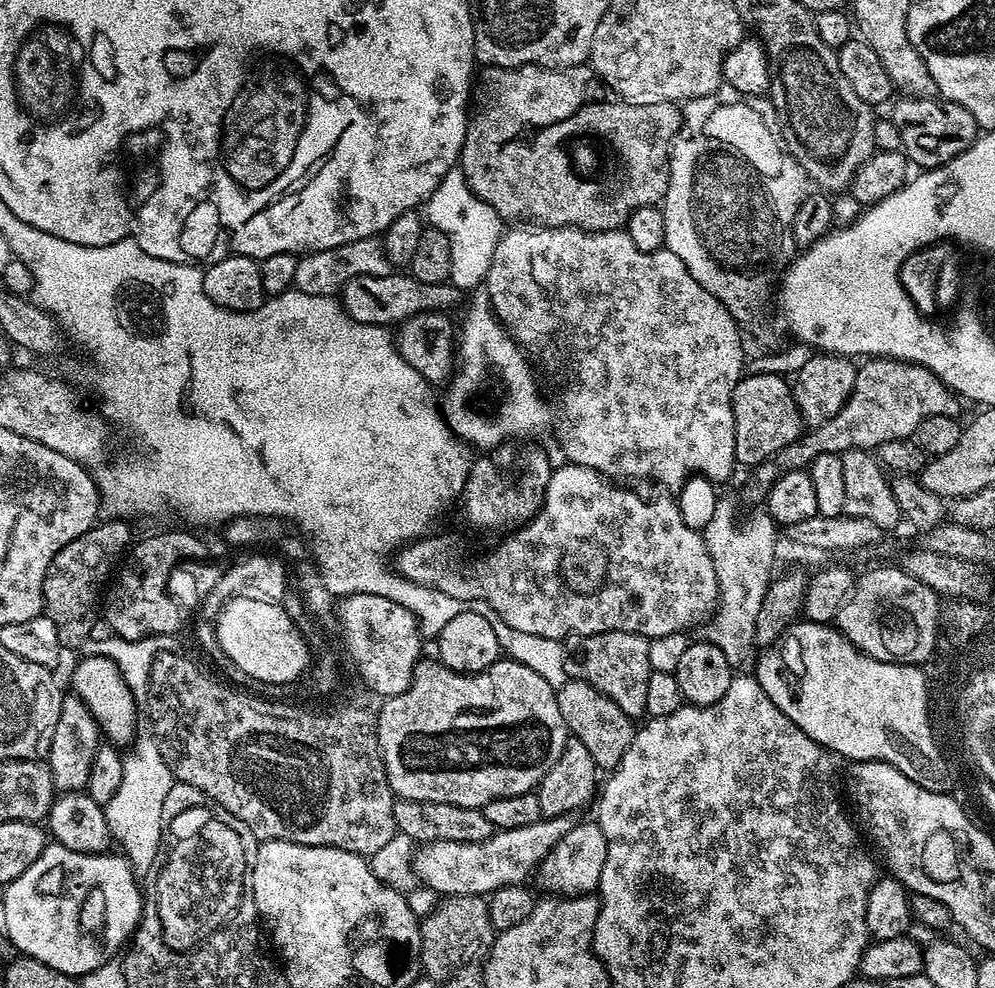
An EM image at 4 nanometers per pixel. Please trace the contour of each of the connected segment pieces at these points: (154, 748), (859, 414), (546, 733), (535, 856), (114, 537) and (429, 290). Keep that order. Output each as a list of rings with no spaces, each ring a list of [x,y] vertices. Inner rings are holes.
[[[151,735],[142,736],[135,741],[131,749],[133,752],[123,757],[124,773],[121,785],[108,804],[104,805],[106,822],[112,832],[113,841],[117,845],[120,843],[119,851],[140,874],[143,874],[152,863],[155,865],[161,855],[160,827],[166,824],[162,814],[162,802],[165,801],[166,794],[169,794],[174,783],[172,771],[168,769],[160,753],[160,745]]]
[[[887,358],[865,359],[856,369],[856,385],[842,410],[838,410],[838,414],[834,414],[834,418],[825,424],[805,431],[800,439],[778,450],[778,454],[755,465],[751,469],[752,477],[744,488],[744,496],[752,503],[750,505],[759,505],[767,501],[768,492],[782,473],[807,469],[818,454],[842,453],[855,448],[875,450],[882,446],[882,442],[894,442],[894,438],[907,440],[915,437],[920,423],[926,418],[934,418],[934,414],[959,417],[959,403],[961,401],[956,393],[920,364]]]
[[[501,658],[495,664],[491,664],[484,672],[455,672],[446,665],[437,662],[435,659],[421,659],[416,665],[410,686],[402,690],[402,694],[389,696],[383,701],[380,708],[380,716],[375,717],[376,737],[380,743],[380,753],[386,766],[388,781],[393,793],[401,800],[425,800],[426,802],[446,802],[454,806],[466,806],[467,808],[483,809],[494,798],[508,798],[514,794],[526,794],[540,787],[544,775],[550,771],[563,754],[570,733],[566,722],[562,722],[562,713],[558,711],[558,698],[556,689],[546,682],[546,678],[541,678],[530,670],[530,666],[522,666],[516,660]]]
[[[571,815],[542,818],[514,830],[493,831],[489,840],[482,842],[430,842],[415,849],[412,861],[416,879],[430,886],[430,890],[446,896],[487,897],[494,890],[511,884],[524,884],[533,879],[541,862],[570,834],[574,823]]]
[[[108,518],[103,522],[105,524],[97,523],[86,534],[74,538],[74,542],[66,542],[66,546],[62,546],[62,550],[58,550],[58,554],[47,561],[42,572],[43,615],[48,616],[54,626],[58,626],[58,642],[65,649],[80,648],[83,644],[85,647],[89,643],[90,626],[94,625],[98,617],[102,589],[114,565],[125,555],[134,540],[134,535],[124,525],[127,523],[123,519]]]
[[[410,274],[396,276],[359,276],[342,290],[342,303],[345,312],[360,324],[378,324],[381,326],[399,326],[419,312],[447,313],[460,300],[462,295],[459,287],[451,283],[423,284]],[[393,324],[393,325],[392,325]]]

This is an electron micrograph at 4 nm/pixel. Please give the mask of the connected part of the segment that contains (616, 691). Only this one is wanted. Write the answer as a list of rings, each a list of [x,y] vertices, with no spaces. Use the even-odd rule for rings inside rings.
[[[599,632],[589,636],[569,636],[563,641],[566,674],[569,680],[590,682],[606,694],[627,716],[643,717],[646,713],[646,682],[650,682],[649,637],[636,632]]]

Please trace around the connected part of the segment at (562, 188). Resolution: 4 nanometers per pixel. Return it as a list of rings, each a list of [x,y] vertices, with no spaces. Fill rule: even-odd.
[[[523,64],[520,68],[484,66],[479,69],[470,92],[468,129],[460,151],[458,171],[466,178],[472,193],[491,206],[500,215],[501,221],[531,222],[545,228],[581,228],[583,232],[615,232],[627,225],[634,210],[647,204],[659,205],[663,201],[668,189],[668,154],[672,139],[680,128],[681,109],[667,100],[654,100],[650,104],[629,104],[626,100],[611,98],[612,100],[596,100],[592,104],[592,99],[596,96],[595,83],[597,84],[594,73],[588,66],[544,68],[541,64]]]

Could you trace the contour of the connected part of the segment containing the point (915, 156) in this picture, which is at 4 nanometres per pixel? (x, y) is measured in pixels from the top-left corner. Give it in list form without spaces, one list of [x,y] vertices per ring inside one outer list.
[[[909,96],[897,99],[891,108],[890,118],[902,134],[902,151],[915,167],[917,164],[917,169],[941,168],[946,162],[958,158],[958,154],[965,152],[976,141],[978,129],[974,114],[949,100],[931,96]]]

